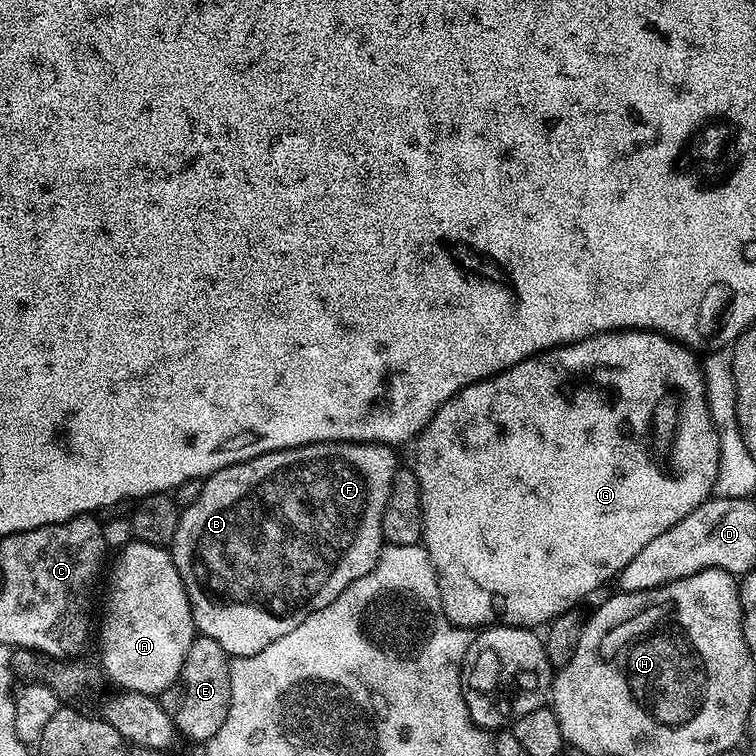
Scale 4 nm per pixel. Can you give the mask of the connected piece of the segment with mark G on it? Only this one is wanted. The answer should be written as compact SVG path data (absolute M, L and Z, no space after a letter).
M647 330L599 332L597 336L588 336L584 340L575 340L572 344L566 344L558 348L549 348L546 352L541 352L526 358L522 362L518 362L514 366L510 366L505 372L500 372L496 376L488 376L484 380L479 380L470 386L466 386L461 392L451 396L434 414L434 418L430 418L430 422L424 427L424 431L420 433L415 441L414 447L416 447L414 471L420 483L421 508L424 511L422 543L432 559L432 565L440 583L442 606L446 610L448 620L451 624L457 624L458 627L469 630L480 630L485 626L499 625L501 622L505 625L516 625L519 628L536 630L539 629L539 624L541 626L547 625L555 620L556 617L573 611L577 607L575 604L579 600L586 599L595 588L602 587L607 580L608 583L615 581L616 575L626 566L626 562L630 562L630 558L634 558L634 554L638 554L638 550L644 549L649 542L654 542L654 538L658 538L658 534L666 534L666 530L670 530L670 526L682 522L682 518L686 518L686 514L690 514L699 504L703 504L705 500L709 499L716 487L716 476L720 466L720 435L716 432L716 426L708 409L701 357L693 349L689 348L687 344L681 343L671 336L666 336L662 332L650 332Z

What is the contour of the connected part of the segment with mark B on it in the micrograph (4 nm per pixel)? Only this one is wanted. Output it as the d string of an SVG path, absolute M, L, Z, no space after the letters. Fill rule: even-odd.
M325 442L323 444L304 444L300 448L283 448L277 452L267 452L261 456L231 464L207 477L202 486L202 494L198 494L198 499L190 502L190 506L186 506L181 511L178 530L170 545L172 561L182 578L184 588L188 591L188 600L192 603L192 617L196 623L197 633L214 638L214 642L218 642L229 657L249 656L258 654L258 650L266 650L266 646L270 646L270 642L278 642L278 638L282 638L282 634L290 634L290 630L294 630L294 626L298 626L298 622L302 622L307 616L314 614L314 610L322 610L326 606L330 606L330 602L334 602L334 598L338 598L338 594L342 594L342 590L346 590L346 586L350 586L358 578L362 578L366 574L370 574L370 570L374 570L374 566L380 558L380 552L386 546L382 524L369 524L366 519L360 524L312 524L312 516L308 516L308 508L304 508L304 524L300 524L300 520L296 520L296 512L292 512L292 500L328 500L328 496L324 496L324 492L328 492L328 488L324 488L324 476L332 476L332 472L328 472L328 468L336 468L336 464L332 464L336 455L333 445ZM300 464L304 464L304 480L308 480L308 484L304 484L304 488L308 488L308 492L312 492L312 496L304 496L304 488L300 488Z

